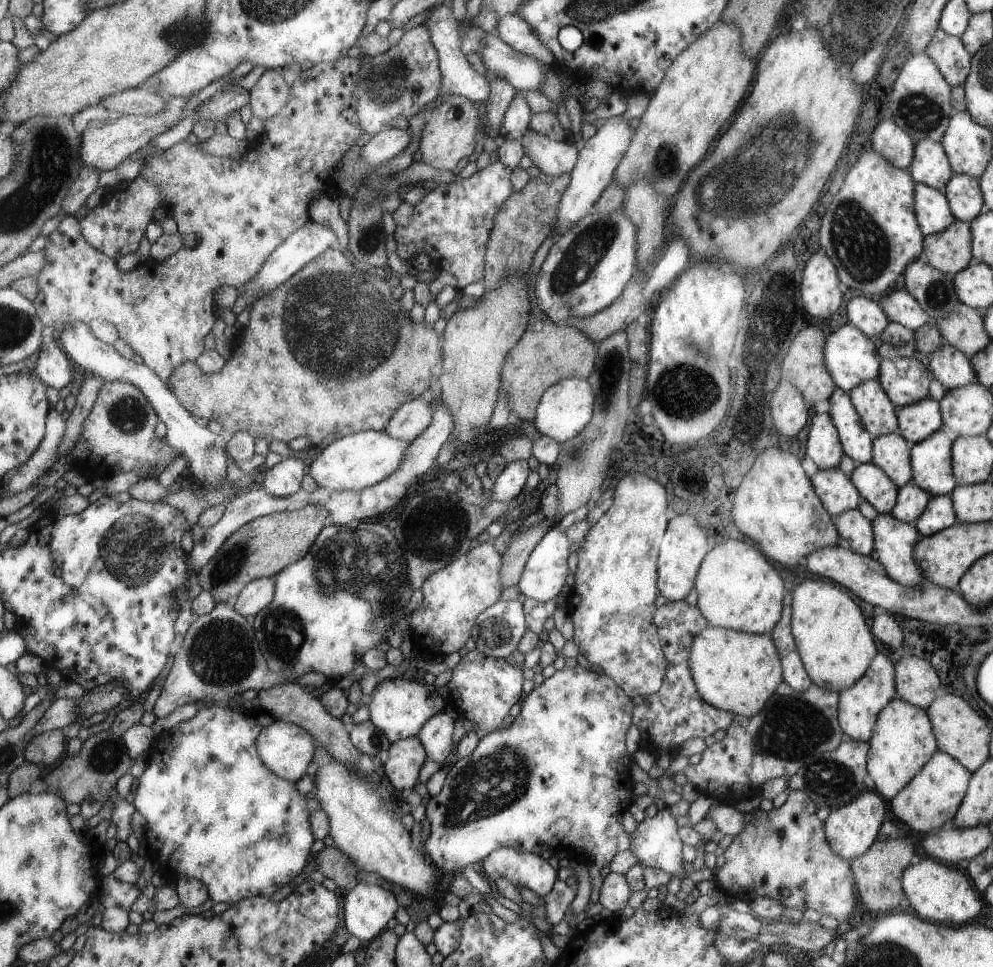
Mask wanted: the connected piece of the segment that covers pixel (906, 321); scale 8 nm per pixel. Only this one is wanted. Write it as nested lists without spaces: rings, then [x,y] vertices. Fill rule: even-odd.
[[[906,289],[886,294],[885,298],[880,298],[878,307],[885,313],[888,321],[908,329],[919,329],[929,320],[928,314]]]

